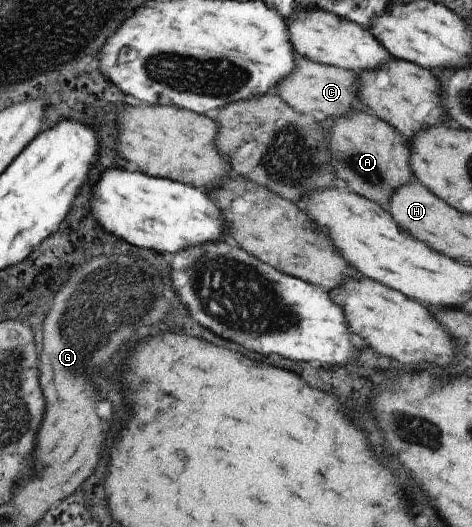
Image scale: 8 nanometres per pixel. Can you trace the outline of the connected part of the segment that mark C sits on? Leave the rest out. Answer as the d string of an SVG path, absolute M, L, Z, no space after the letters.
M296 53L293 70L276 84L274 92L297 112L333 118L363 107L356 95L355 83L354 71L321 64Z

